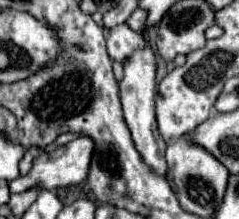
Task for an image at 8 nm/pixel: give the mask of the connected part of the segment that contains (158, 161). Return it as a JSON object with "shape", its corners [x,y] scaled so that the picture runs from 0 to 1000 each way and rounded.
{"shape":[[[611,178],[611,215],[561,233],[561,251],[544,251],[544,269],[527,269],[527,288],[519,288],[519,352],[502,370],[502,452],[510,452],[510,489],[519,489],[519,543],[527,543],[527,571],[552,607],[552,644],[561,644],[577,699],[661,799],[695,799],[695,735],[686,735],[695,644],[661,607],[653,525],[644,525],[653,315],[661,315],[653,251]]]}

